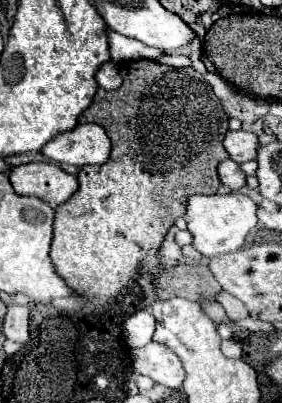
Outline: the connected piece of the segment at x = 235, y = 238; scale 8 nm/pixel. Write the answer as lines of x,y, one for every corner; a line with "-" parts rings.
236,192
214,194
214,196
192,196
188,200
186,222
188,222
188,230
194,236
194,248
208,258
216,254
242,250
246,244
246,236
252,232
252,228
258,222
256,210
258,204
250,196

